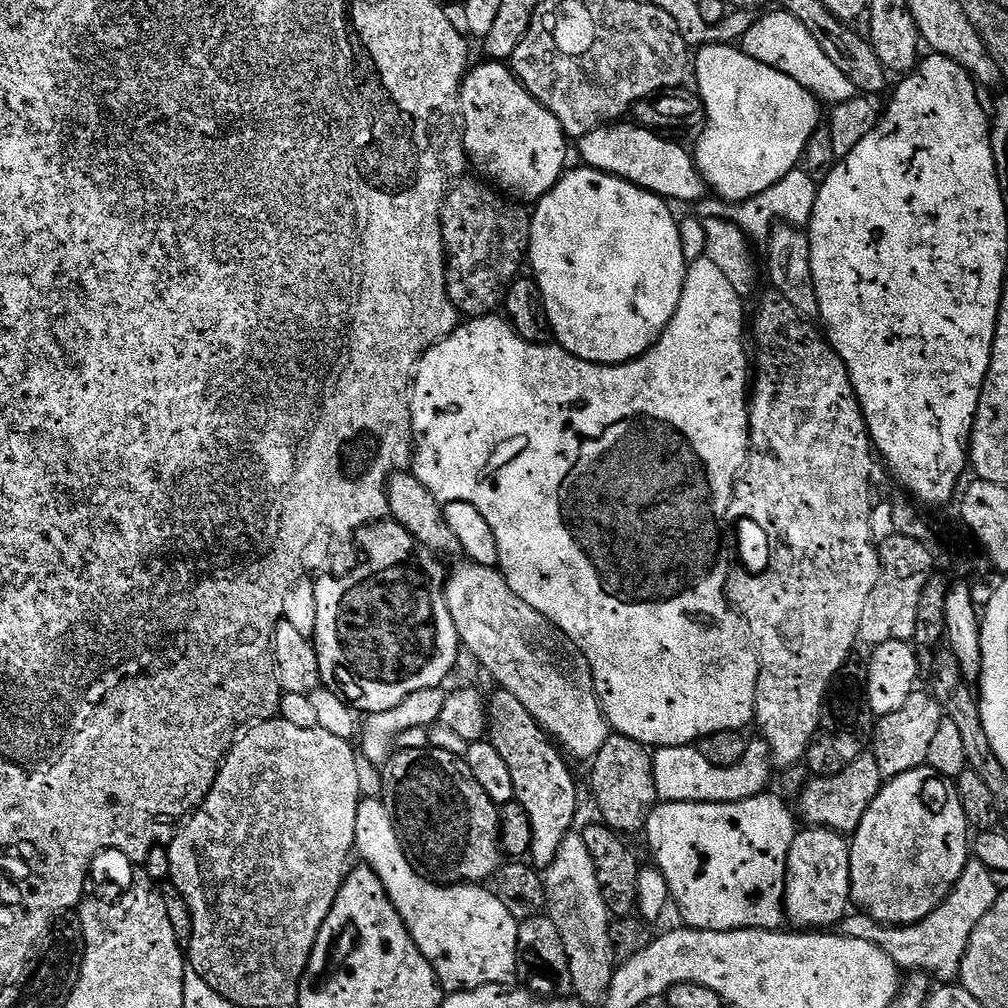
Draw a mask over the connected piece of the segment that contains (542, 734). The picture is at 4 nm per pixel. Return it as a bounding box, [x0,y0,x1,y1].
[487,690,576,870]

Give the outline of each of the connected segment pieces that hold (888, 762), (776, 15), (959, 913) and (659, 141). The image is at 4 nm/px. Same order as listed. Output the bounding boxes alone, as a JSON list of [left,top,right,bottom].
[[870,690,944,778],[742,11,857,106],[839,870,998,982],[578,122,707,202]]

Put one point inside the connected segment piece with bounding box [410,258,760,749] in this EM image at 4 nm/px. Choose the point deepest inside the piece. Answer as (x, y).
(606, 484)

